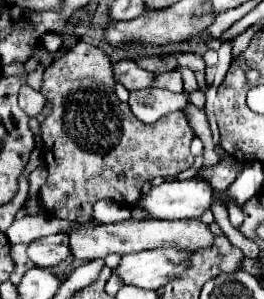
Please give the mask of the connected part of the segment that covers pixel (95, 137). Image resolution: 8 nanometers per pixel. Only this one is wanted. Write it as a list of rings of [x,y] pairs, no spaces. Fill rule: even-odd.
[[[77,42],[77,46],[71,52],[67,52],[59,62],[53,62],[49,68],[45,68],[41,94],[53,104],[53,110],[41,124],[43,146],[45,146],[43,162],[49,176],[47,182],[41,186],[39,202],[55,218],[79,224],[91,222],[91,210],[97,200],[115,200],[131,208],[137,204],[145,182],[151,182],[155,176],[175,176],[187,170],[195,160],[189,152],[195,134],[189,128],[185,114],[171,112],[153,124],[139,122],[133,116],[131,108],[119,102],[119,98],[115,96],[111,60],[105,56],[101,48]],[[119,172],[125,174],[125,180],[117,180]]]

